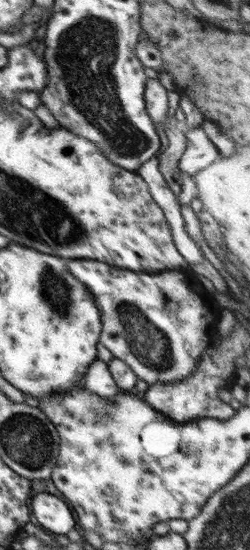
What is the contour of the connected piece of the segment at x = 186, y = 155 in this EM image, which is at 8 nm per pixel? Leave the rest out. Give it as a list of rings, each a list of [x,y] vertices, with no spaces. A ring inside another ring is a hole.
[[[202,126],[184,130],[186,149],[179,159],[182,173],[194,177],[201,169],[220,157],[218,148],[210,141]]]

